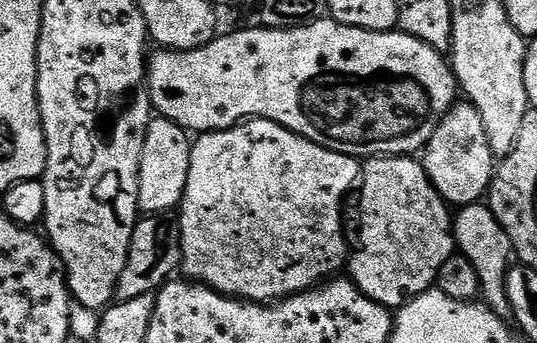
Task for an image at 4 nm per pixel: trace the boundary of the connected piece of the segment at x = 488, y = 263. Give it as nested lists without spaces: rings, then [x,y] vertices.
[[[476,204],[462,207],[454,215],[453,233],[458,253],[469,260],[469,264],[473,264],[473,269],[477,271],[482,301],[495,313],[500,323],[510,323],[513,319],[513,304],[509,304],[507,295],[507,274],[513,265],[513,251],[505,228],[501,228],[490,205]]]

